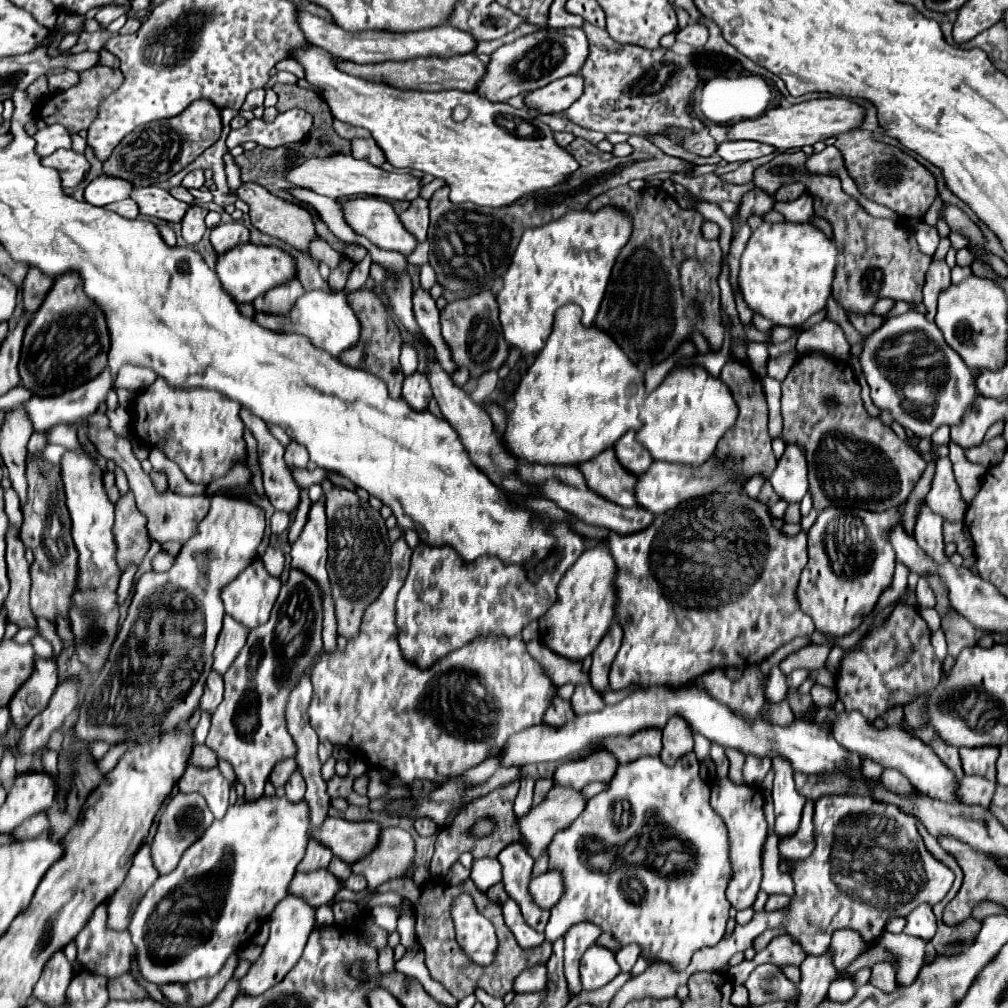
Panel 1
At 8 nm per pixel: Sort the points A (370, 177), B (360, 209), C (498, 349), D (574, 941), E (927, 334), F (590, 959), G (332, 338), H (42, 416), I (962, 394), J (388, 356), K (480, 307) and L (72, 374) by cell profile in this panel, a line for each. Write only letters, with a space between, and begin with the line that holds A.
A
B
C K
D
E I
F
G
H
J
L

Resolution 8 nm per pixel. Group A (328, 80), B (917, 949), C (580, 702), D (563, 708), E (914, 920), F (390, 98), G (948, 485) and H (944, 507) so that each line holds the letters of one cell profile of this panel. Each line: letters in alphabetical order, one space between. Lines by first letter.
A F
B
C
D
E
G H

